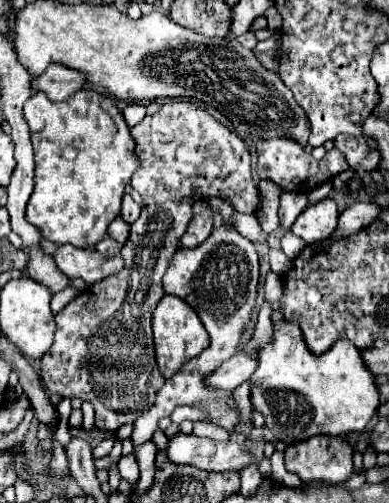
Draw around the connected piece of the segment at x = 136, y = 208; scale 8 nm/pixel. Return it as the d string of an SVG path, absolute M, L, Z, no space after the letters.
M125 193L125 197L123 197L123 207L121 207L121 217L131 225L131 223L139 217L139 213L141 213L141 205L137 205L137 203L131 199L131 195Z

